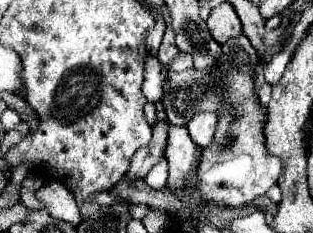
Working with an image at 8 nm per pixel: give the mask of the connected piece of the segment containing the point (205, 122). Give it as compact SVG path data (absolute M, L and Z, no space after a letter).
M199 112L189 120L187 128L197 146L205 148L211 144L215 128L217 128L217 120L219 120L219 116L215 112Z

